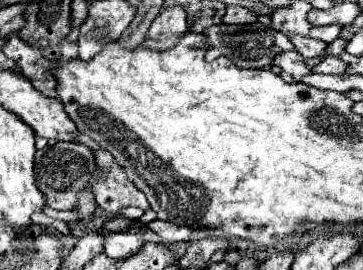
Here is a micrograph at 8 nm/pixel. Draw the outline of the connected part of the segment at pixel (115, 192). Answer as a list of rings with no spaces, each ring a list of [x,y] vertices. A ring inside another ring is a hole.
[[[99,149],[94,155],[97,165],[105,170],[101,173],[98,184],[92,188],[96,194],[96,202],[104,212],[116,216],[124,206],[138,206],[142,210],[150,208],[146,196],[132,184],[132,180],[128,180],[125,171],[110,152]]]

